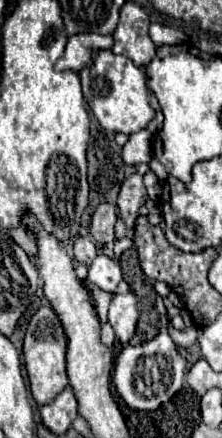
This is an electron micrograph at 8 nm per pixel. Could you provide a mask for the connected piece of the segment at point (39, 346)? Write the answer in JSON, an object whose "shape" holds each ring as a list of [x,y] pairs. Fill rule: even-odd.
{"shape":[[[40,307],[32,315],[24,337],[24,361],[26,361],[30,391],[38,405],[50,403],[68,385],[64,355],[66,355],[66,337],[62,325],[50,307]]]}

